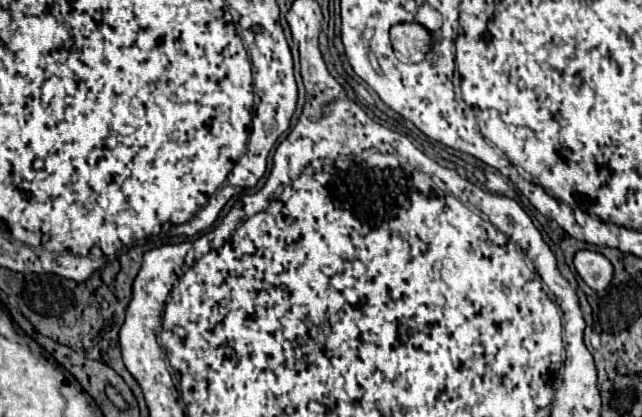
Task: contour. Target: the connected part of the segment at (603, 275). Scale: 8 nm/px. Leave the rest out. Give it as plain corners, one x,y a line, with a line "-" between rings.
591,250
577,252
575,268
583,278
583,282
593,290
605,290
613,278
611,262
599,252
591,252

